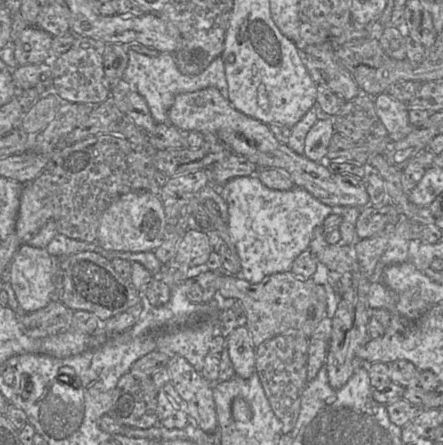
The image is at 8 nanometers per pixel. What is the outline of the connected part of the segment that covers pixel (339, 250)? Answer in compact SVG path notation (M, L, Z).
M323 225L314 229L309 250L318 262L332 272L345 273L355 270L356 256L353 245L339 247L329 244L325 237Z

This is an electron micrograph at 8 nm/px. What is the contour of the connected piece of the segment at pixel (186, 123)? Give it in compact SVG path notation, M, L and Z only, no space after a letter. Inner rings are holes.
M215 87L177 95L168 116L168 123L180 131L214 135L234 154L245 156L260 168L284 169L295 186L301 187L326 205L363 208L369 204L369 195L361 179L334 173L322 163L296 153L287 144L276 139L269 125L235 109L228 98Z

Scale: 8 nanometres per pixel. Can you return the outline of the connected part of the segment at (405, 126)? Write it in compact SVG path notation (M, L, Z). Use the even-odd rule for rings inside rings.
M387 93L374 97L376 114L388 131L388 137L393 141L405 138L413 129L409 121L410 107Z

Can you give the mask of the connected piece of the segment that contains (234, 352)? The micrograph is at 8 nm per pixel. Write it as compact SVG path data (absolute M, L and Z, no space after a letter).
M246 327L234 329L226 337L226 351L233 363L235 376L247 378L255 373L255 349Z

